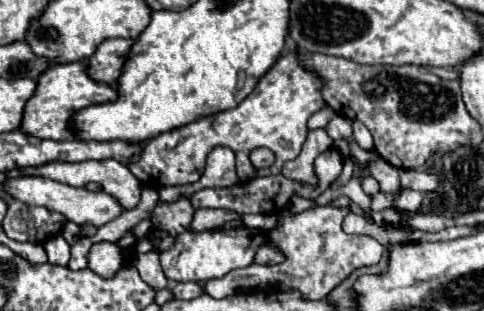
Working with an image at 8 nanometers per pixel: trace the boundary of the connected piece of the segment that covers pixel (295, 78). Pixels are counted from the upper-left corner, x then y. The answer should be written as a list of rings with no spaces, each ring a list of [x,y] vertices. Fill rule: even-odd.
[[[290,39],[284,47],[282,57],[258,81],[256,89],[242,103],[238,103],[234,109],[218,111],[214,115],[196,119],[186,127],[178,127],[150,139],[142,151],[140,161],[130,163],[128,167],[142,185],[154,189],[162,189],[166,185],[196,183],[202,177],[206,155],[212,151],[212,147],[226,145],[236,153],[236,173],[242,183],[248,183],[258,175],[278,175],[286,161],[300,155],[300,149],[306,141],[306,121],[326,105],[322,99],[322,87],[324,79],[316,71],[306,69],[300,63],[298,45]],[[256,147],[268,147],[276,153],[274,167],[252,173],[248,153]]]

